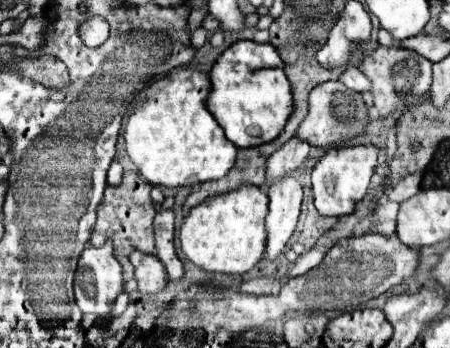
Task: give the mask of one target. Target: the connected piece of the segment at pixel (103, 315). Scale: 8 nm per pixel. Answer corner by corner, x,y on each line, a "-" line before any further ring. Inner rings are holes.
107,241
101,247
87,245
79,257
79,265
75,271
75,301
83,313
97,315
95,325
103,325
109,319
109,305
119,293
123,293
123,285
123,269
113,255
113,243

